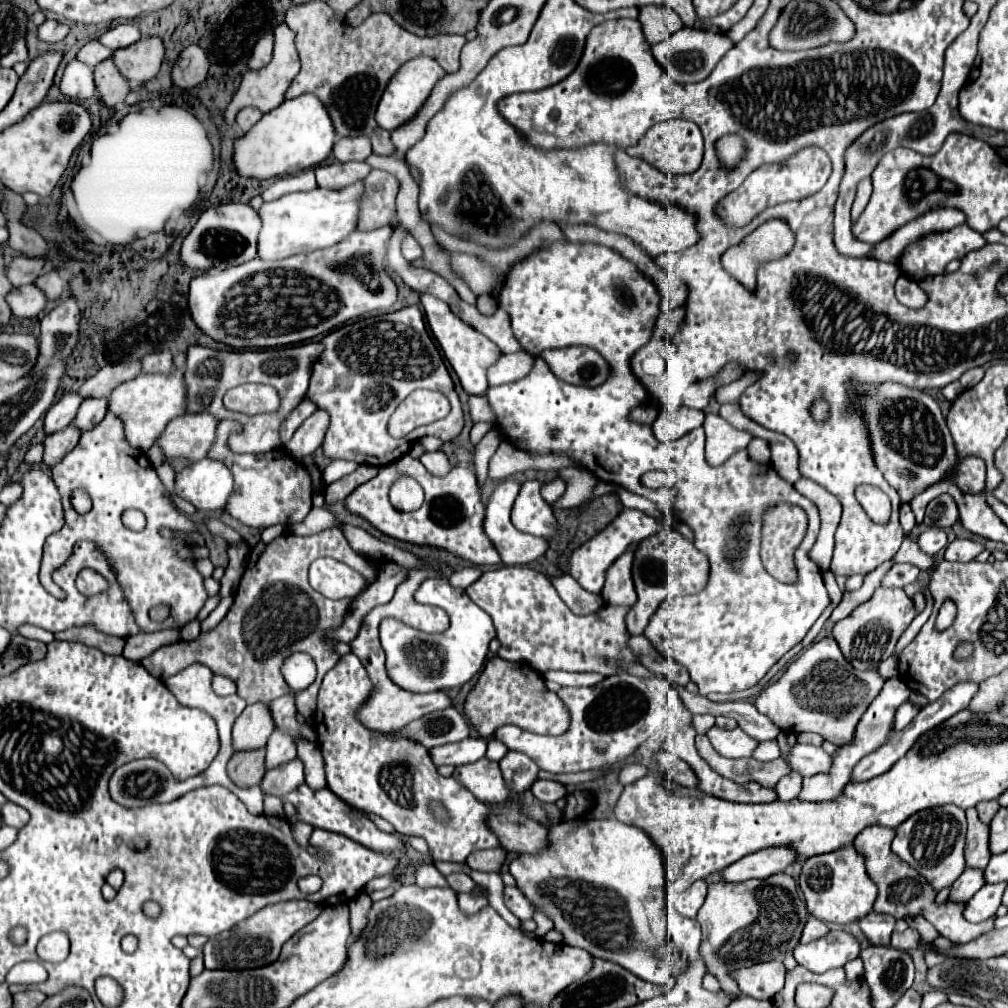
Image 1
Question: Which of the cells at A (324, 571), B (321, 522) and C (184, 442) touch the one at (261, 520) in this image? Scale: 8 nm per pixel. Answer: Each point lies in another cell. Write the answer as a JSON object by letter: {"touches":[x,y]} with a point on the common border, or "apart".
{"A":"apart","B":{"touches":[302,520]},"C":{"touches":[213,439]}}

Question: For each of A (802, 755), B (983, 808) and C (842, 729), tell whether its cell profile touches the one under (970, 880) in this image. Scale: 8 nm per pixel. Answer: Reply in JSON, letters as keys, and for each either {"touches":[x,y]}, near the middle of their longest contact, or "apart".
{"A":"apart","B":"apart","C":"apart"}

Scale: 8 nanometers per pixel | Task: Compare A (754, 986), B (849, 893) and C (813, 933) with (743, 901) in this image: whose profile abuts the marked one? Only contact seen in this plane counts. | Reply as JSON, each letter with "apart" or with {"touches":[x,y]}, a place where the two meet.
{"A":{"touches":[745,967]},"B":{"touches":[802,897]},"C":{"touches":[803,928]}}

